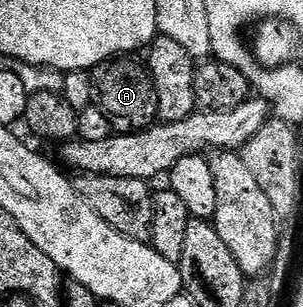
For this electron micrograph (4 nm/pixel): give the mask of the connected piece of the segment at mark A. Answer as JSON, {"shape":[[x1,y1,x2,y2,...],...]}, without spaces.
{"shape":[[120,55,110,61,103,61,90,70,93,95,91,104,111,120,111,128,116,134,133,133,156,124,159,116,157,91,146,64,139,65,127,55]]}

